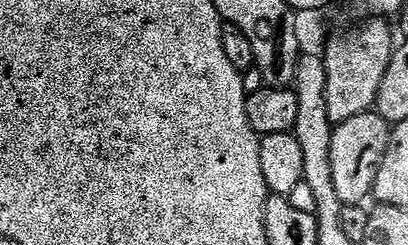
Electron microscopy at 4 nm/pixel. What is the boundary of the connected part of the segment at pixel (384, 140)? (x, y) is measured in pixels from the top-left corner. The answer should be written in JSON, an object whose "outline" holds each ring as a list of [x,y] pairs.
{"outline":[[[375,112],[354,116],[333,129],[330,169],[334,172],[334,189],[338,191],[338,200],[342,200],[345,206],[358,206],[372,198],[374,180],[378,176],[378,168],[382,168],[391,135],[392,126]]]}

